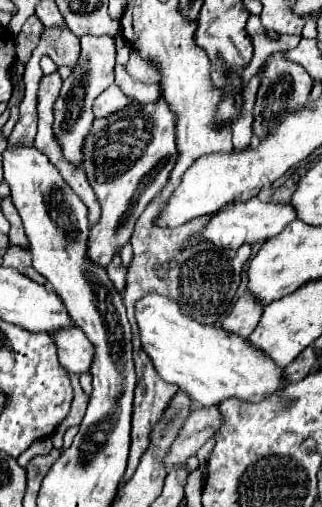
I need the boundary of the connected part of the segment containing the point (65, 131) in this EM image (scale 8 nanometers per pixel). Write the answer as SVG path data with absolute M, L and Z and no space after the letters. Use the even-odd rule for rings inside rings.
M83 35L81 37L81 57L75 67L75 75L63 81L61 95L55 103L55 121L53 133L57 143L61 145L63 157L79 167L83 163L83 145L93 127L93 101L113 83L113 67L115 67L115 39L109 35Z

